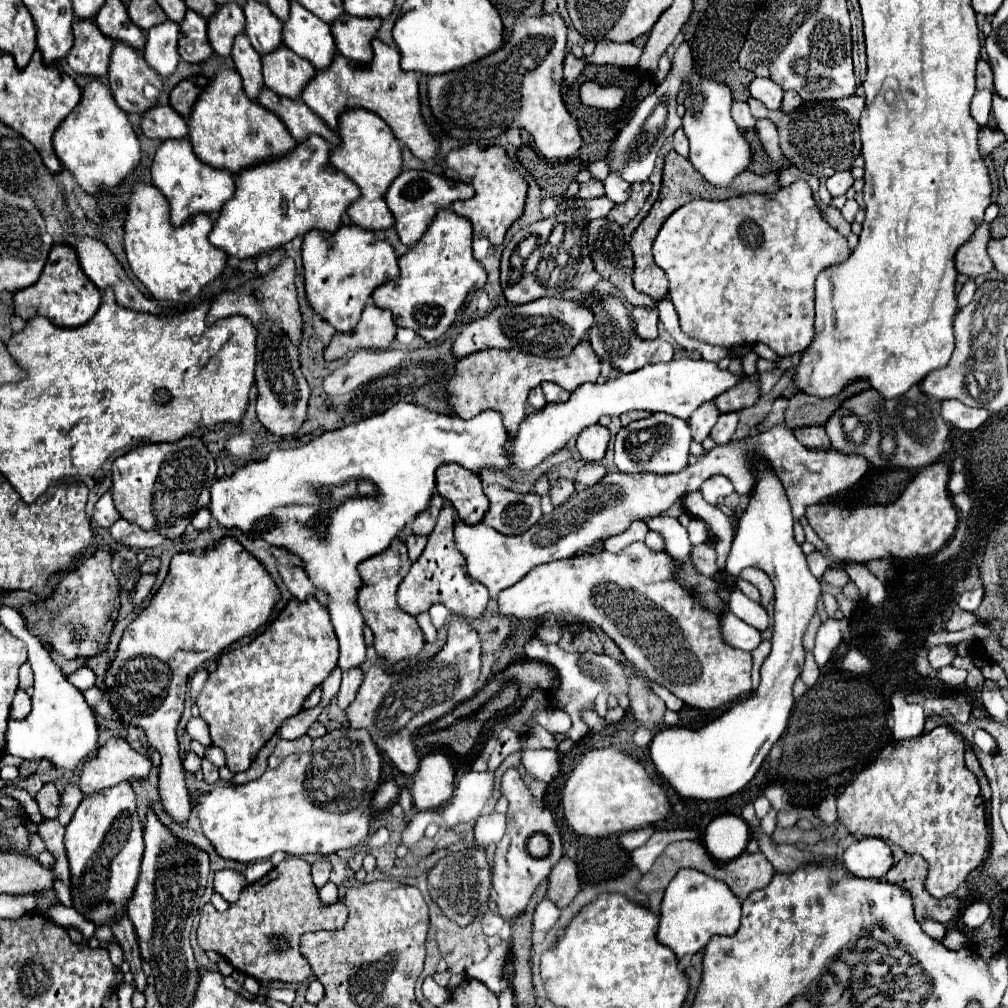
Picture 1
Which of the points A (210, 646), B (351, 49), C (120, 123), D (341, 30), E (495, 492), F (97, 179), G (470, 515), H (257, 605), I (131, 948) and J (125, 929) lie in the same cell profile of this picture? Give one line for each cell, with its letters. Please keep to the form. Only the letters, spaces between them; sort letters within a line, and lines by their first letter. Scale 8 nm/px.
A H
B D
C F
E
G
I J

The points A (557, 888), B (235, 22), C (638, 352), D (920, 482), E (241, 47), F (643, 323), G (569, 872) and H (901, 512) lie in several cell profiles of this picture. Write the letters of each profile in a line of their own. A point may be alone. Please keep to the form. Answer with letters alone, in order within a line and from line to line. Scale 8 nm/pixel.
A G
B
C
D H
E
F

